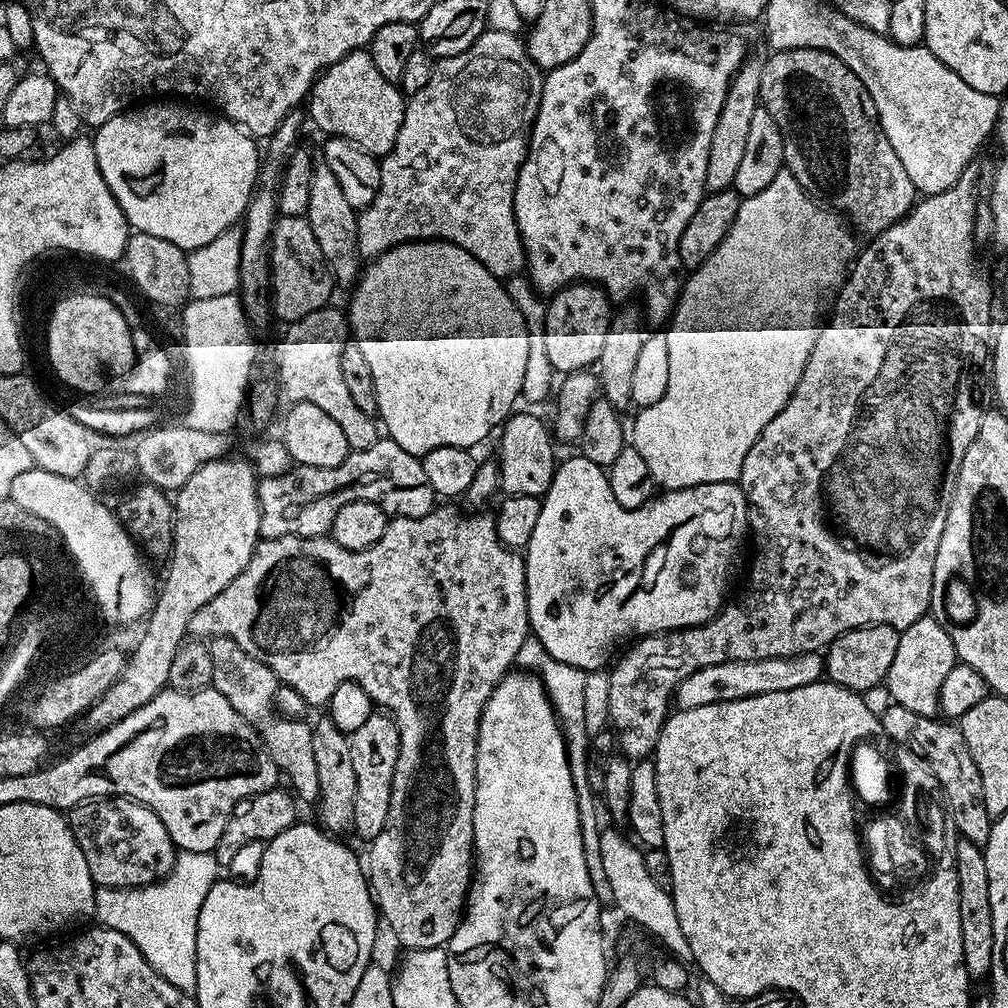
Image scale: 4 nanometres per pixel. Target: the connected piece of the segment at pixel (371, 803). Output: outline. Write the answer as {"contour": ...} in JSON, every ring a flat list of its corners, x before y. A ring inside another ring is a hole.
{"contour":[[376,710,370,718,366,718,363,726,358,726,358,730,350,733,348,741,350,754,354,758,356,779,351,831,357,832,364,842,370,842,378,838,378,834,382,834,386,826,386,814,390,814,390,794,394,786,394,766,398,766,400,731,395,720,387,712]]}

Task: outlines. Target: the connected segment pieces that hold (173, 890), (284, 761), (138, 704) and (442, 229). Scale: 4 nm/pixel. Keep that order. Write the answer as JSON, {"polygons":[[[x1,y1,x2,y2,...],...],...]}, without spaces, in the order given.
{"polygons":[[[184,851,184,860,176,857,170,874,158,883,140,888,101,888,96,891,95,919,106,928,126,934,166,982,178,990,195,993,198,982,197,922,220,871,211,852]],[[218,636,211,641,210,658,214,666,211,687,218,689,222,698,226,698,230,702,230,706,234,706,234,710,238,710,238,714,242,714,242,718,246,718,246,722,250,722,252,727,259,732,260,741,268,749,270,758,276,763,283,779,285,776,292,783,290,785,291,791,303,803,305,800,306,803,315,805,320,799,320,786,318,784,318,762,314,762,313,725,304,720,290,720,287,716,281,716,276,711,274,705,278,681,275,674,270,670,270,666,258,662,258,658,250,658,250,654,246,654,246,650,239,648,229,636]],[[232,459,206,462,206,466,194,470,194,474,190,474,190,482,186,482,186,486,182,486,175,493,172,547,166,560,168,573,164,580,162,576,156,603,143,625,145,628,140,636,140,645,133,650,132,656,130,652,127,657,123,674,83,717,82,724,92,728,93,733,104,731,114,722,126,718,126,714,134,714,134,710,146,706,146,702,150,702,159,692,169,687,170,666,176,661,176,654,189,635,190,618,194,618,194,614,198,614,198,610,202,610,206,602,210,602,210,598,218,598,218,594,222,594,222,590,226,590,226,586,230,586,230,582,234,582,234,578,238,578,242,570,246,570,257,544,260,543,260,499,256,493,258,473,249,461,247,464,244,460]],[[485,30,462,54,439,57,433,63,430,82,422,86,422,90,411,93,404,105,402,126,398,130,398,138,388,155,380,160,380,189,374,202,368,205,356,218,356,245,361,257,375,258,381,256,399,244,408,244,412,240,449,240,451,244,462,246,490,274,498,278,512,278,525,267,524,243,520,241,518,222,514,218,514,190,516,189,516,173,528,154,528,142,532,131,532,123,536,121,536,111,540,105,540,91,544,85,542,70,528,57,525,41,517,34]]]}

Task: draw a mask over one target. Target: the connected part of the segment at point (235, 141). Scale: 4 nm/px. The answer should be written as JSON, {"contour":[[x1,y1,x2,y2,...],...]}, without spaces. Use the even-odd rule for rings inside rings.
{"contour":[[148,102,125,110,95,129,92,146,102,178,120,204,129,225,135,231,166,238,166,242,174,242,174,246,191,250,214,242,218,234,243,217,256,190,262,152,256,149,257,141,239,124,233,124,215,111,203,112,184,104,187,103]]}

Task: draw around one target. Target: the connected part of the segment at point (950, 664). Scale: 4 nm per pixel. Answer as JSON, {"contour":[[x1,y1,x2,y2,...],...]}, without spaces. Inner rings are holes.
{"contour":[[931,615,923,616,901,631,898,654,894,654,894,663,890,666,886,681,889,694,895,703,906,706,906,710,914,710,914,714,936,716,942,708,942,682,946,682,946,674,950,674,957,662,950,634,946,634,943,626]]}

